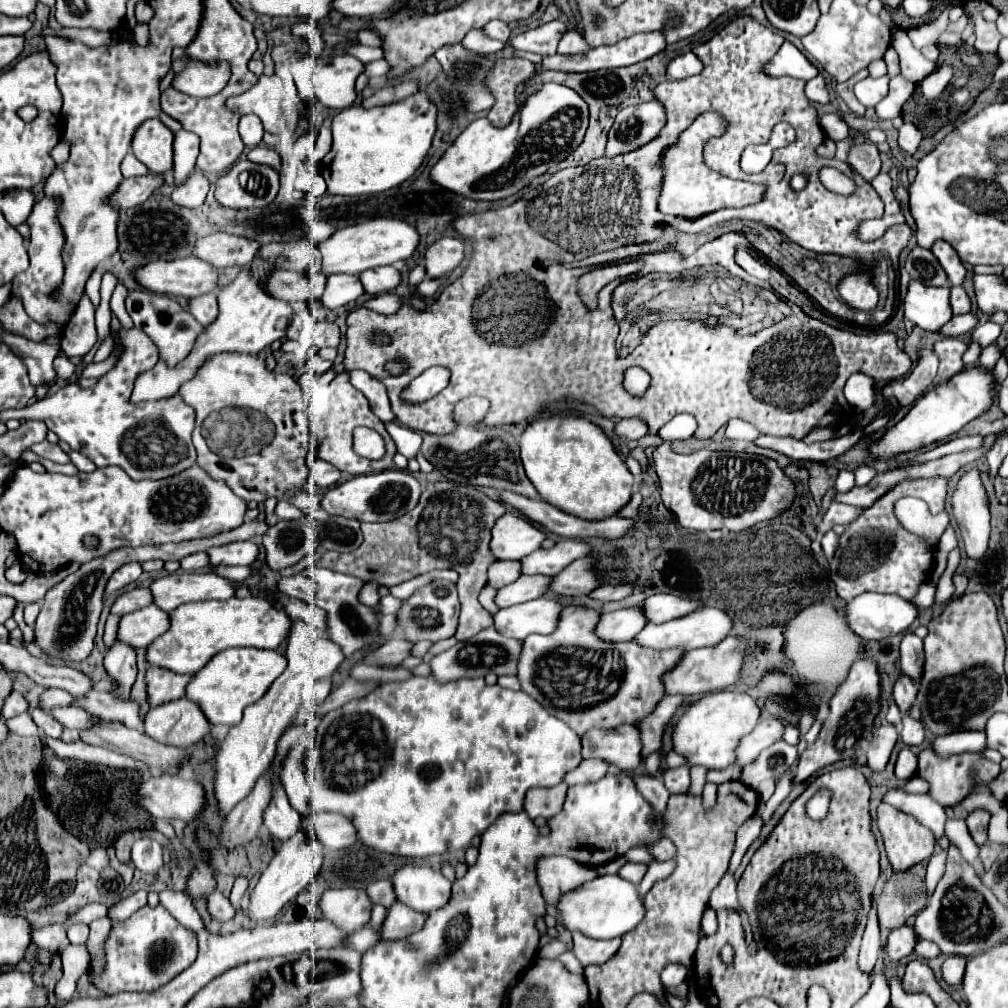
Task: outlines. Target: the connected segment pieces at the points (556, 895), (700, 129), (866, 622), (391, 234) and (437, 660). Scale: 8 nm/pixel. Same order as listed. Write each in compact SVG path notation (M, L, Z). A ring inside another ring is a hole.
M547 856L537 864L537 878L543 896L549 906L557 906L561 896L579 888L587 880L593 880L597 870L591 866L577 864L567 856Z
M719 112L701 114L675 144L667 146L659 158L659 168L663 172L661 194L659 194L659 210L669 216L679 216L687 220L701 218L709 212L722 208L743 208L749 204L757 204L765 196L763 184L753 184L745 180L731 180L721 176L715 170L709 170L703 160L703 148L711 138L719 138L725 134L725 118Z
M865 592L847 604L847 622L863 640L881 640L905 632L921 614L921 608L895 594Z
M371 218L347 228L341 228L333 238L321 244L323 256L323 270L325 274L361 274L369 268L395 264L399 260L409 260L419 246L419 232L415 226L407 224L405 220L395 218Z
M489 626L485 630L481 630L477 636L473 636L467 642L457 642L451 650L439 654L433 658L431 668L433 668L433 676L439 682L449 682L449 680L457 680L457 678L479 678L479 676L487 676L491 670L497 676L503 674L517 674L517 662L523 650L523 642L515 640L515 638L507 638L497 634L495 626Z

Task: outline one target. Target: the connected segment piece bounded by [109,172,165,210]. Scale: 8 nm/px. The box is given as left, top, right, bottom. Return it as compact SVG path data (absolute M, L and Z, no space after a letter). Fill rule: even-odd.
M145 174L145 176L137 176L137 178L125 178L117 190L117 194L113 198L109 198L109 202L113 202L113 206L125 210L125 208L133 208L143 204L157 188L161 188L165 182L163 174Z

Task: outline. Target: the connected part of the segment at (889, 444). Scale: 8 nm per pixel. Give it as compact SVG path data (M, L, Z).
M969 366L961 374L955 374L949 382L939 384L933 390L925 392L899 424L889 428L883 434L883 438L873 442L871 452L877 458L891 458L901 452L911 452L929 446L933 442L941 442L951 434L963 430L971 420L985 416L995 402L997 402L997 392L995 392L993 372L985 370L983 366Z

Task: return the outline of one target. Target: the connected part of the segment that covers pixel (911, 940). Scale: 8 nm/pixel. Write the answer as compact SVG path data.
M905 924L887 936L887 940L883 942L883 954L885 958L889 958L889 962L899 962L901 958L913 952L915 942L917 942L917 936L913 934L913 928Z

